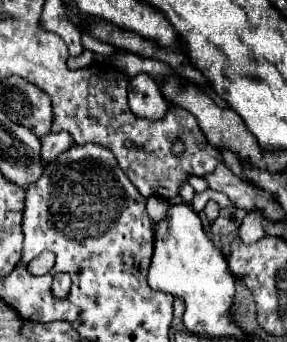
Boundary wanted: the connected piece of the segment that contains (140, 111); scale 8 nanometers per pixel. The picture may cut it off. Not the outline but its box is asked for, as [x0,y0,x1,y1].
[128,73,168,119]

